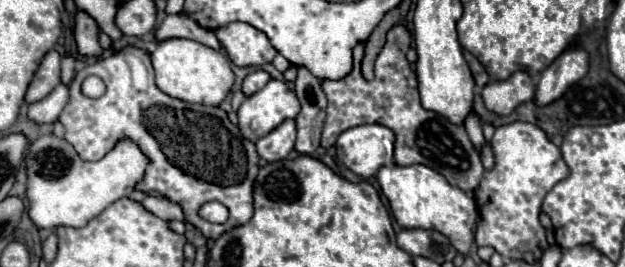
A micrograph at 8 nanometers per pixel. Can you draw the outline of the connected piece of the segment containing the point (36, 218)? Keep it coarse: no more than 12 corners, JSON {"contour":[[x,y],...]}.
{"contour":[[56,135],[26,149],[28,217],[84,227],[134,191],[132,141],[82,161]]}

